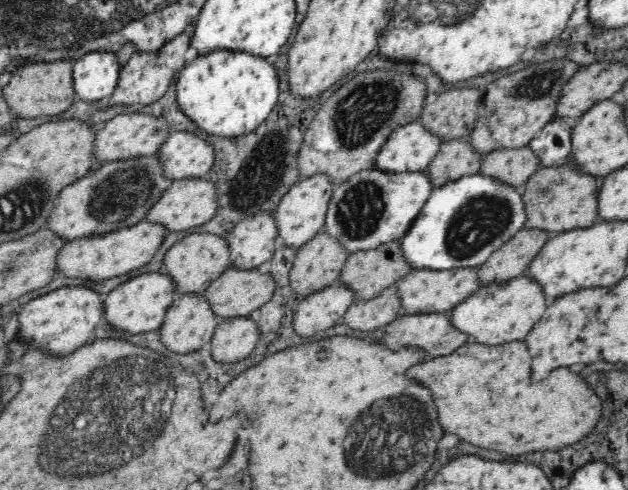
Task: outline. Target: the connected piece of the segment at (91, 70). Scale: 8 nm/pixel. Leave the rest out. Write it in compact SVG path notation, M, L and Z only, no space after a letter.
M85 52L73 61L73 84L77 99L92 102L107 100L118 85L122 69L118 52Z

